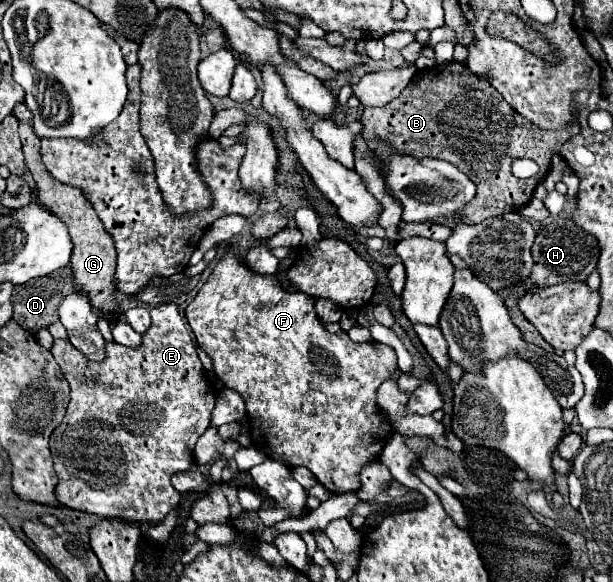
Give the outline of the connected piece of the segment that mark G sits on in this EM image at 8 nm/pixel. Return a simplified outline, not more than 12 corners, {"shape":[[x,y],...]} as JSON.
{"shape":[[19,124],[37,198],[69,228],[75,288],[109,320],[115,244],[77,188],[49,176],[39,138]]}

